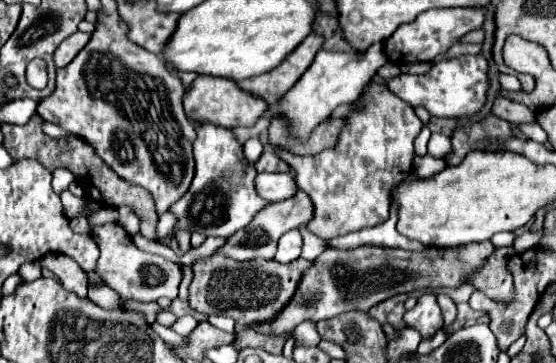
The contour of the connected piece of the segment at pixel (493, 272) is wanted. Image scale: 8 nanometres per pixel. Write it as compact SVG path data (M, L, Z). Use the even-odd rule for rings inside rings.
M500 247L496 249L484 263L484 267L478 271L474 271L474 275L470 275L470 283L478 289L482 289L492 301L510 301L512 299L512 291L514 291L514 283L512 277L506 269L506 261L508 257L512 257L514 249L512 247Z

